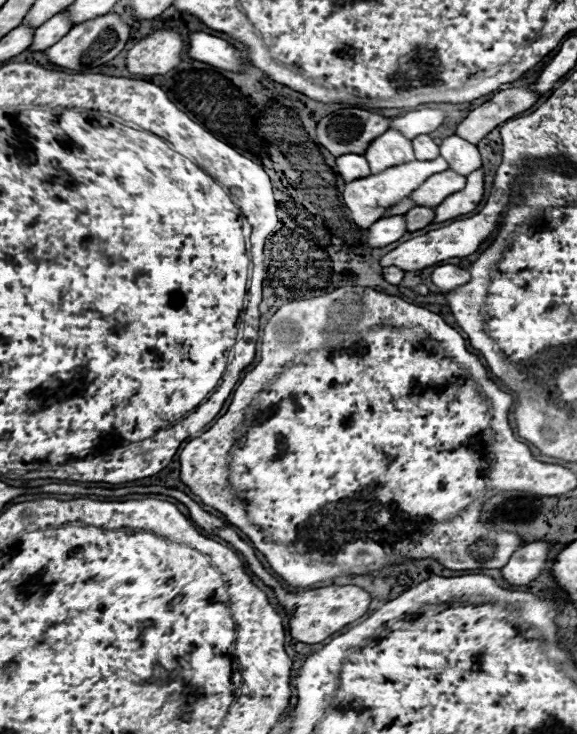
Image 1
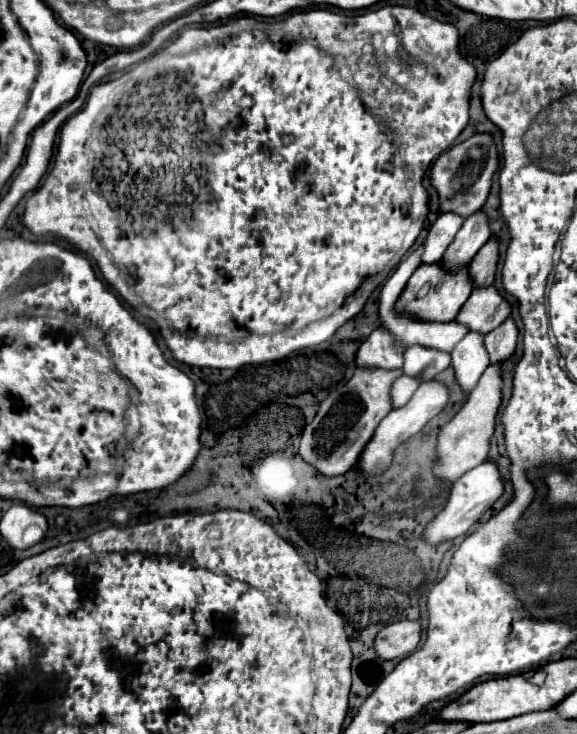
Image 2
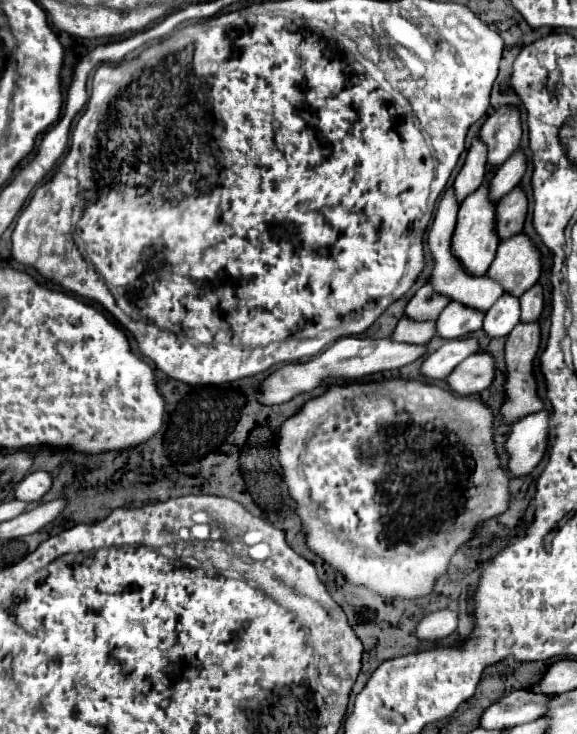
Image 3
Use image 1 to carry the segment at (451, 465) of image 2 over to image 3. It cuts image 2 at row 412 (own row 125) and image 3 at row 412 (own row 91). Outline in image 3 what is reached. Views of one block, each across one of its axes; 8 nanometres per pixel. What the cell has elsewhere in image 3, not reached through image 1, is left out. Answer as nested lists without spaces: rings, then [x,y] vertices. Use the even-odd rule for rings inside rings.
[[[520,322],[506,340],[506,364],[508,364],[508,384],[506,384],[506,400],[502,406],[502,414],[508,422],[520,420],[528,414],[542,410],[542,398],[538,396],[538,384],[534,376],[534,358],[540,350],[540,324],[538,322]]]

